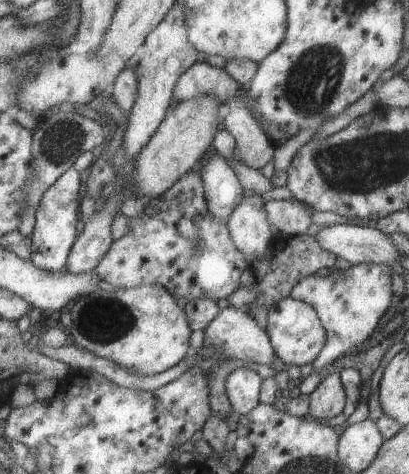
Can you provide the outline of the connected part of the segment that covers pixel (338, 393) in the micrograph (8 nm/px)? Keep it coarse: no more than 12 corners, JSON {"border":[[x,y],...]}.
{"border":[[339,374],[321,378],[308,394],[313,419],[339,415],[346,393]]}

